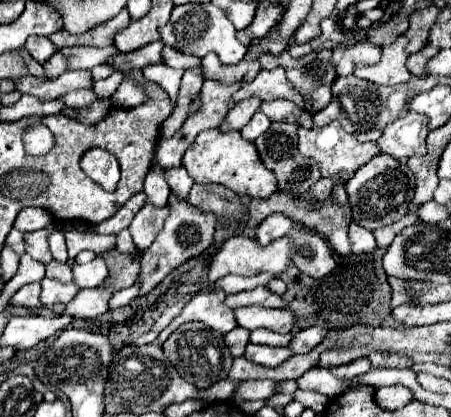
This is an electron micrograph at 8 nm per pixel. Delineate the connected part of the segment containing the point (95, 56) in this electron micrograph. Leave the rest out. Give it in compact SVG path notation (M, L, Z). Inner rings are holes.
M114 45L98 49L98 47L72 47L72 49L60 49L64 55L72 59L70 69L92 69L94 65L110 65L110 59L118 53Z

